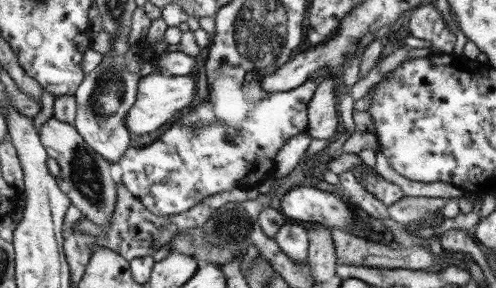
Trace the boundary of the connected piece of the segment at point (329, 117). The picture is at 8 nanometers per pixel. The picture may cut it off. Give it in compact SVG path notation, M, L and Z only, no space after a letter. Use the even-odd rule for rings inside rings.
M321 82L305 108L306 132L311 139L327 139L337 128L337 108L335 108L335 94L333 84Z

